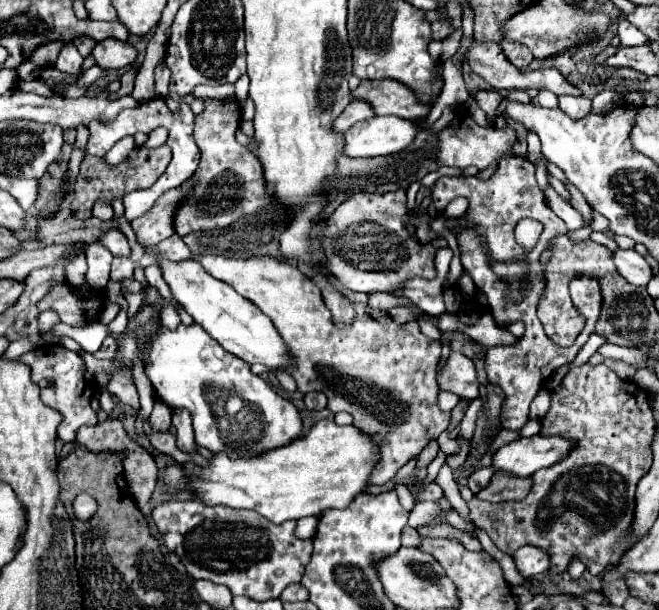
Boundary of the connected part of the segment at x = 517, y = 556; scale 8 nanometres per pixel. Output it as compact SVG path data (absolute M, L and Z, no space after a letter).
M525 545L525 547L517 549L513 553L513 561L523 579L531 579L531 577L537 577L537 575L549 571L549 555L545 551L541 551L539 547Z

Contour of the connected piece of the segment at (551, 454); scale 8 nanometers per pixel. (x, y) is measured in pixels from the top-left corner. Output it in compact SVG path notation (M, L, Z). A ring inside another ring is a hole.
M521 437L493 455L493 467L519 477L531 477L535 471L565 459L573 447L575 443L565 437Z

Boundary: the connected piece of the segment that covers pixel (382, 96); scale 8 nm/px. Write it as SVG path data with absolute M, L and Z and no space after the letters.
M381 79L381 81L361 81L355 91L351 91L351 99L369 101L375 115L395 115L401 119L419 119L427 117L429 105L417 103L415 93L403 83Z

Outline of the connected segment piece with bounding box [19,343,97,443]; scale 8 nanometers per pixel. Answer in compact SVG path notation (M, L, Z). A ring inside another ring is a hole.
M41 345L39 349L33 349L25 355L19 357L19 361L27 363L33 371L33 381L41 387L41 399L45 405L57 409L63 413L63 421L57 427L57 435L67 443L75 441L79 427L83 425L95 425L97 423L97 413L91 409L91 399L97 391L95 379L87 373L87 367L83 359L75 353L69 351L61 345Z

